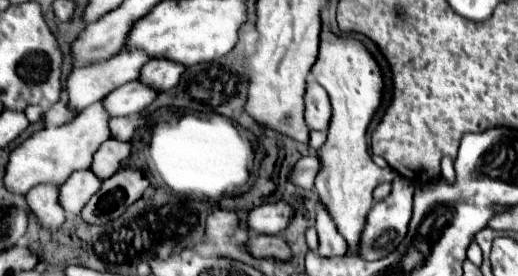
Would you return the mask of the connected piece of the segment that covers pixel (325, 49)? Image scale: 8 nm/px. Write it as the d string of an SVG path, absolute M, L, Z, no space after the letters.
M322 23L320 55L312 67L312 73L326 89L332 103L328 139L318 151L320 171L316 175L316 189L322 203L328 207L328 211L332 211L336 227L340 227L340 233L348 241L348 251L356 255L356 239L360 239L364 219L374 205L374 187L380 183L390 183L398 175L394 169L380 169L372 161L366 143L366 129L382 105L384 75L378 61L362 41L332 33L328 23Z

